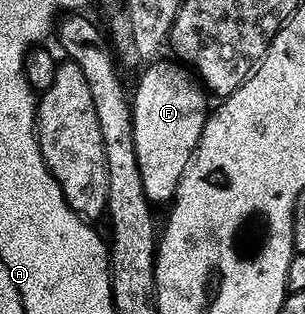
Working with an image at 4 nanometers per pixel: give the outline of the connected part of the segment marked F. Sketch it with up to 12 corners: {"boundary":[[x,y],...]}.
{"boundary":[[179,62],[150,64],[130,99],[142,186],[167,204],[206,118]]}

